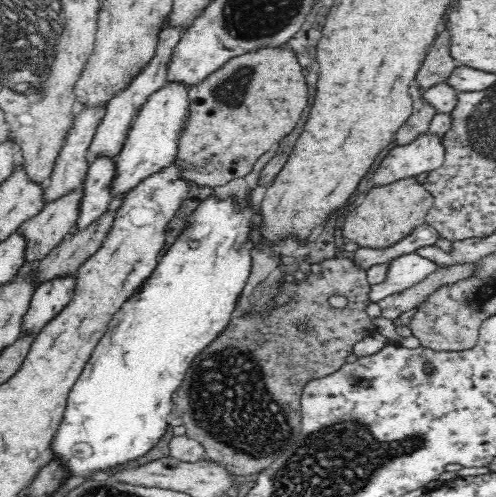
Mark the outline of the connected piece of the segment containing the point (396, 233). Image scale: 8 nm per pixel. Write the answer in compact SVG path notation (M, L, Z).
M404 178L386 186L372 188L364 201L344 218L341 235L346 242L354 242L360 248L392 248L424 222L432 203L431 194L423 185L416 183L415 178Z

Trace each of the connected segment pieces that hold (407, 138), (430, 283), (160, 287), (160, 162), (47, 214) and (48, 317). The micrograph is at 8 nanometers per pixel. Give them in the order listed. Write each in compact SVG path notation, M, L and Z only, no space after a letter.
M415 80L410 84L410 94L412 94L413 100L412 114L395 132L393 138L394 146L408 146L420 134L426 134L430 126L430 121L435 115L434 109L425 103L423 90L419 88Z
M475 263L454 264L448 268L436 268L420 279L414 286L404 290L394 291L380 300L378 306L381 308L381 316L389 319L396 319L404 312L417 308L422 301L425 301L440 286L456 282L458 279L470 276L475 269Z
M215 194L206 195L204 200L198 203L198 206L189 214L186 226L180 231L180 234L173 240L170 247L165 248L158 259L157 265L154 267L153 273L150 274L140 288L136 289L121 306L120 310L113 315L113 320L109 322L109 329L105 330L102 338L95 346L90 360L86 363L85 368L81 372L81 376L77 379L73 389L67 399L67 406L60 430L55 435L52 450L53 456L60 457L60 461L64 461L66 472L70 473L70 478L74 476L86 475L86 477L94 469L110 468L116 464L134 460L138 456L145 455L146 452L152 450L166 432L168 415L174 411L173 395L182 385L186 371L192 365L192 361L196 355L206 348L218 335L222 333L230 324L232 311L236 306L240 293L246 286L246 281L252 272L252 250L254 250L254 242L252 241L252 230L260 229L260 225L256 225L256 218L260 216L260 209L252 201L252 197L247 195L243 199L238 199L235 195L220 198Z
M168 81L150 94L141 106L136 118L131 122L122 150L116 155L118 173L116 180L112 182L114 197L129 188L134 188L151 175L162 173L166 168L173 166L178 137L181 135L180 131L190 106L188 90L188 85L182 81Z
M85 184L69 190L60 198L48 201L44 208L18 231L26 237L25 260L40 262L58 243L76 227Z
M76 273L60 275L42 281L34 291L30 308L22 322L22 333L30 331L33 336L42 326L51 321L62 307L65 307L72 298L76 286Z

